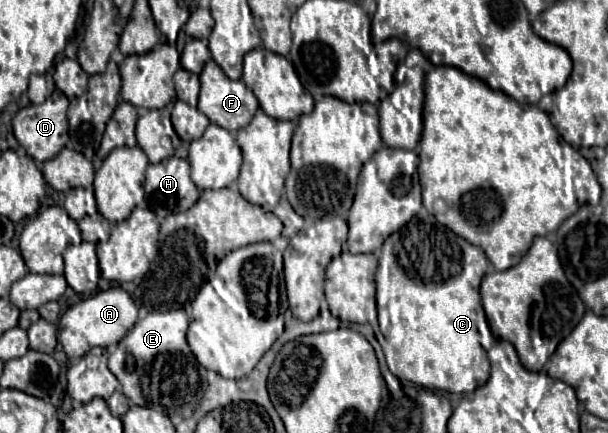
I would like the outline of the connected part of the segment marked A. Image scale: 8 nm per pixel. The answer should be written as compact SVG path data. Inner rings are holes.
M112 287L106 291L96 293L94 297L88 297L76 305L72 305L60 319L58 331L60 331L60 343L64 347L64 353L74 359L86 355L92 347L110 347L124 339L124 335L134 327L138 319L138 307L132 301L132 297L122 287Z

